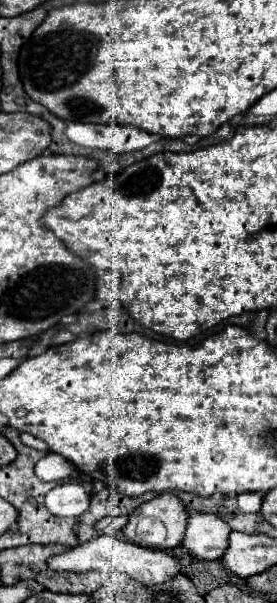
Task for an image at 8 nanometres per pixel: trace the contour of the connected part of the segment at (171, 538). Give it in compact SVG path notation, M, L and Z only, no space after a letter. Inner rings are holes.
M173 494L155 496L153 500L141 504L141 508L135 508L129 514L127 526L123 528L123 534L127 540L137 542L137 544L141 544L141 538L137 536L137 522L141 518L157 518L163 524L165 536L157 542L155 548L167 550L167 548L179 546L183 532L185 532L185 526L187 526L187 510L177 496L173 496Z

